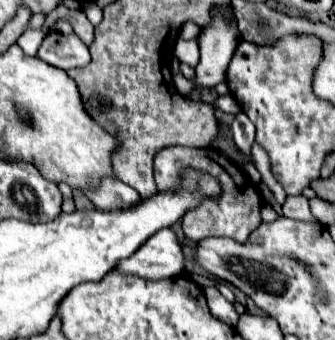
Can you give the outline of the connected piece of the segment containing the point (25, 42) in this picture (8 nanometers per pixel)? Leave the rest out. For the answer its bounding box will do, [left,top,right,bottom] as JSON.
[16,28,44,56]

